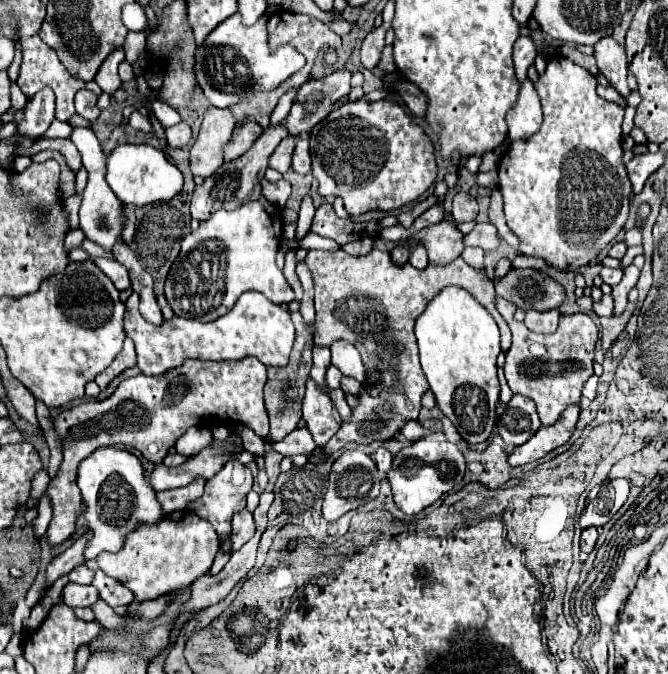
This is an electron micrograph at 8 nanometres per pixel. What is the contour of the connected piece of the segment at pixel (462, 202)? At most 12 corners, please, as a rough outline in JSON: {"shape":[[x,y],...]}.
{"shape":[[468,192],[454,196],[452,218],[456,224],[472,222],[478,204]]}

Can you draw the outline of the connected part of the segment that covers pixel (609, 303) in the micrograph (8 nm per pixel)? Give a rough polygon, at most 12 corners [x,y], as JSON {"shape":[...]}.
{"shape":[[602,296],[594,302],[598,316],[612,316],[612,296]]}

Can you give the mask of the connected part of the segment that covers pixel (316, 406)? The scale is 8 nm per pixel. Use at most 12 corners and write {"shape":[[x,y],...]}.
{"shape":[[306,384],[302,414],[316,446],[338,432],[332,400]]}

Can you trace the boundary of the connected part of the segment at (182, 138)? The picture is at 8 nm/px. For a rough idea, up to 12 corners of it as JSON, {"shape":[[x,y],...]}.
{"shape":[[186,122],[166,128],[172,148],[186,146],[192,128]]}

